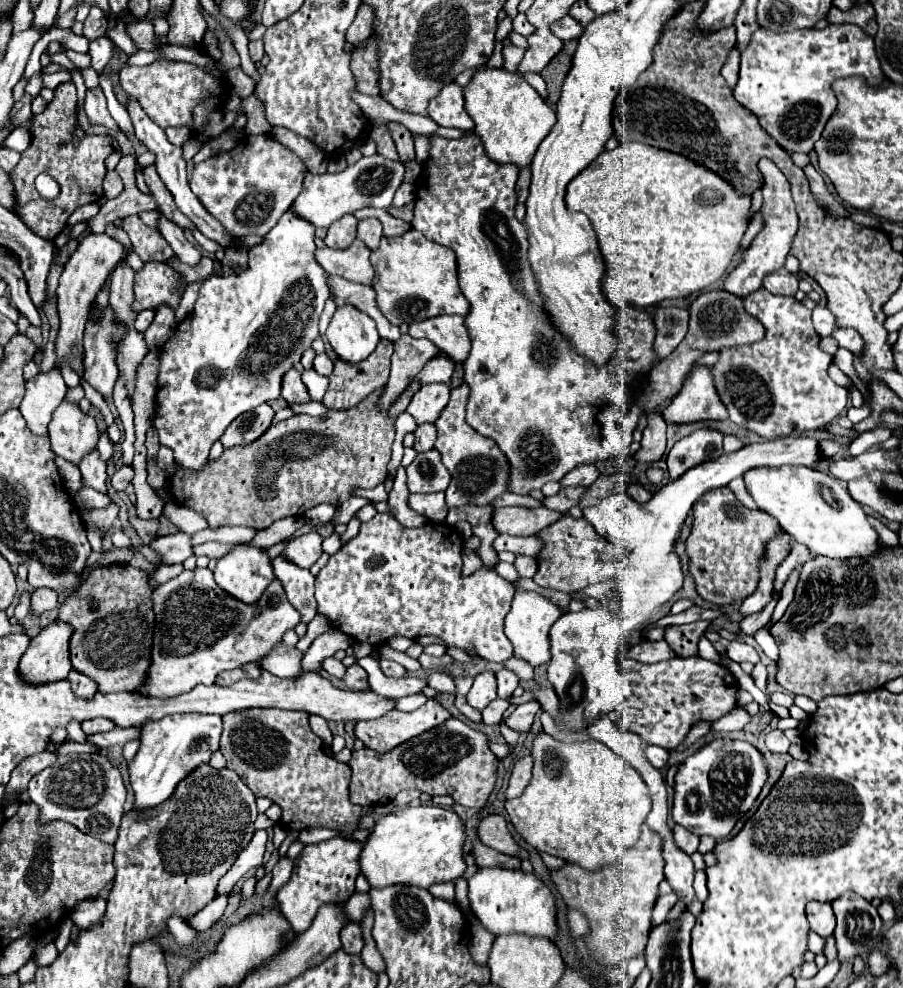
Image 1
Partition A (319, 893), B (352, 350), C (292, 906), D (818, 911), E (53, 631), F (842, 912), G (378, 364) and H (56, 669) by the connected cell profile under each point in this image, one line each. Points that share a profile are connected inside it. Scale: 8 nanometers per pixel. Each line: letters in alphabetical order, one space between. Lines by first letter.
A C
B
D
E H
F
G

